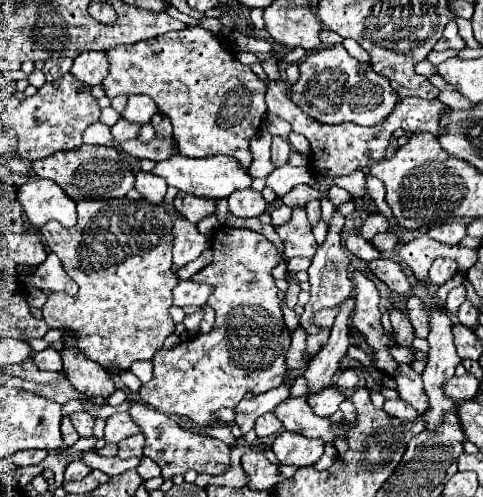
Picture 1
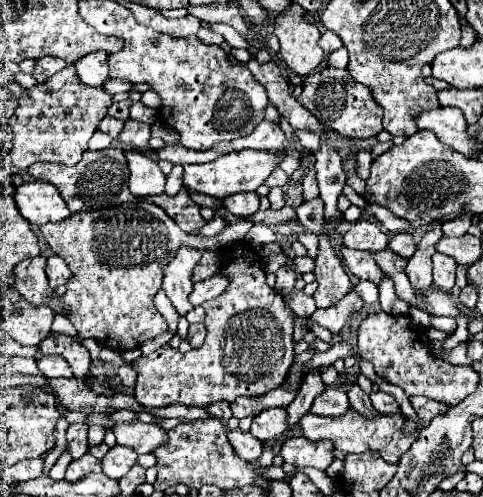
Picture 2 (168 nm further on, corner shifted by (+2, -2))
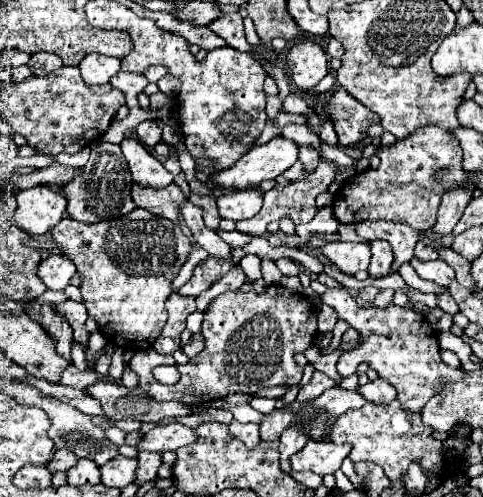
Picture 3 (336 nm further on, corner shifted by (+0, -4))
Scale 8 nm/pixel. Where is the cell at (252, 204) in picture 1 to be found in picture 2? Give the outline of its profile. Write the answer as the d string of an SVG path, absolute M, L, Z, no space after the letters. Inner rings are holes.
M237 192L223 200L225 208L239 218L247 218L259 210L259 194L257 192Z

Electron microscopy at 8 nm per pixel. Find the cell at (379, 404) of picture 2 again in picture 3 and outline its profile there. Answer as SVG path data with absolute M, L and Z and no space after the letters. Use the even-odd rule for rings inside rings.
M383 378L367 382L365 386L359 386L357 390L363 394L363 398L367 402L373 402L373 404L389 404L397 398L395 388L391 384L387 384L387 380L383 380Z

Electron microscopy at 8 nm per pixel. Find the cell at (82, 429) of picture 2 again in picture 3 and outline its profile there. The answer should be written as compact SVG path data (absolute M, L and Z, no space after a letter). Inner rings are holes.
M61 448L55 452L53 460L47 462L47 470L53 474L53 472L67 472L73 464L77 462L77 456L73 452L69 452L67 448Z

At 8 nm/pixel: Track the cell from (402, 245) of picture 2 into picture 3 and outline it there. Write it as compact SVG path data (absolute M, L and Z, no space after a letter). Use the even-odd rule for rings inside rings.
M417 242L417 246L415 246L415 256L417 256L419 260L437 260L437 258L439 258L437 250L431 248L431 246L427 246L425 242Z

